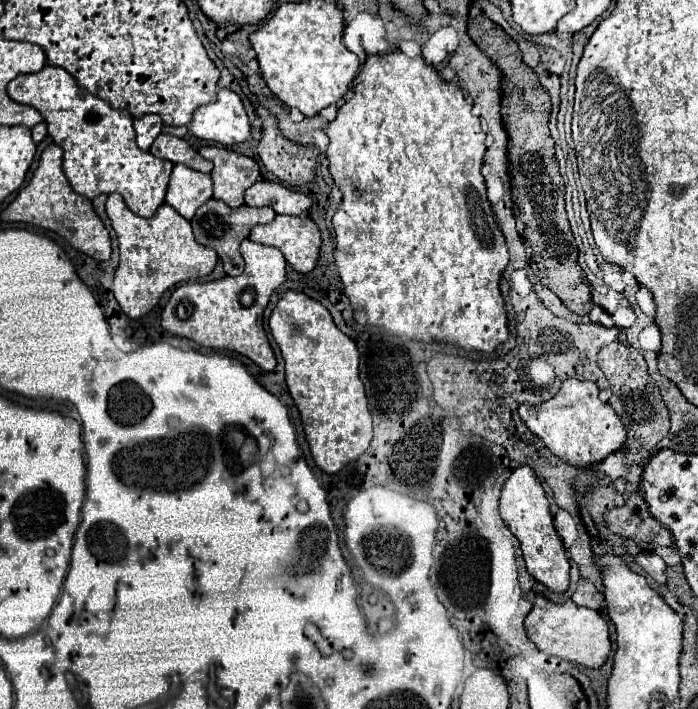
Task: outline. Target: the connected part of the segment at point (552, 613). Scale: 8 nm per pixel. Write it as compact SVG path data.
M536 596L524 624L526 636L536 644L538 650L588 668L600 668L612 650L608 638L608 622L602 618L602 614L592 608L580 608L572 600L556 604L546 600L544 596Z

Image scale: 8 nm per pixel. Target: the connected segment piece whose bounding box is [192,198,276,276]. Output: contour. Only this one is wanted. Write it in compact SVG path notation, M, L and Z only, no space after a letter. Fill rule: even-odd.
M212 198L196 210L196 214L192 218L192 230L194 230L194 236L200 244L212 248L218 254L218 258L224 264L226 274L238 276L244 270L244 260L240 256L240 242L244 238L248 238L252 226L268 224L268 222L274 220L274 216L276 216L276 212L272 208L252 208L252 206L246 206L246 204L242 204L238 208L228 208L228 204L224 204L222 200Z

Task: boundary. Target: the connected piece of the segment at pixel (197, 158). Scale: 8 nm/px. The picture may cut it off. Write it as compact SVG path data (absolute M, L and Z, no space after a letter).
M160 134L152 142L150 152L158 158L170 160L172 164L186 164L198 172L210 172L212 170L212 164L208 160L204 160L196 150L192 150L186 140L172 136L172 134Z

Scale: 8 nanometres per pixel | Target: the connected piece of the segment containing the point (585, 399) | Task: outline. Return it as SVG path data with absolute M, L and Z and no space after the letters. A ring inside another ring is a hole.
M566 378L560 386L560 392L538 406L518 404L518 414L526 426L542 438L552 454L560 456L572 466L592 466L602 462L608 454L620 450L626 440L626 432L616 412L598 398L598 386L594 382Z

